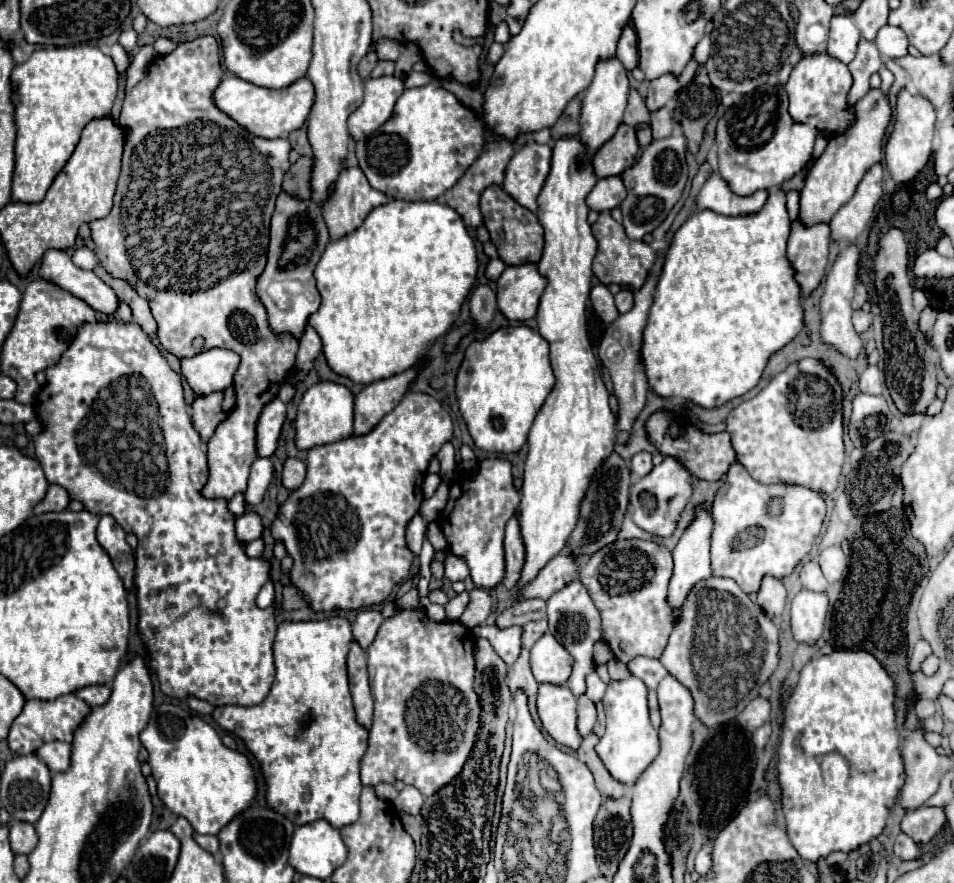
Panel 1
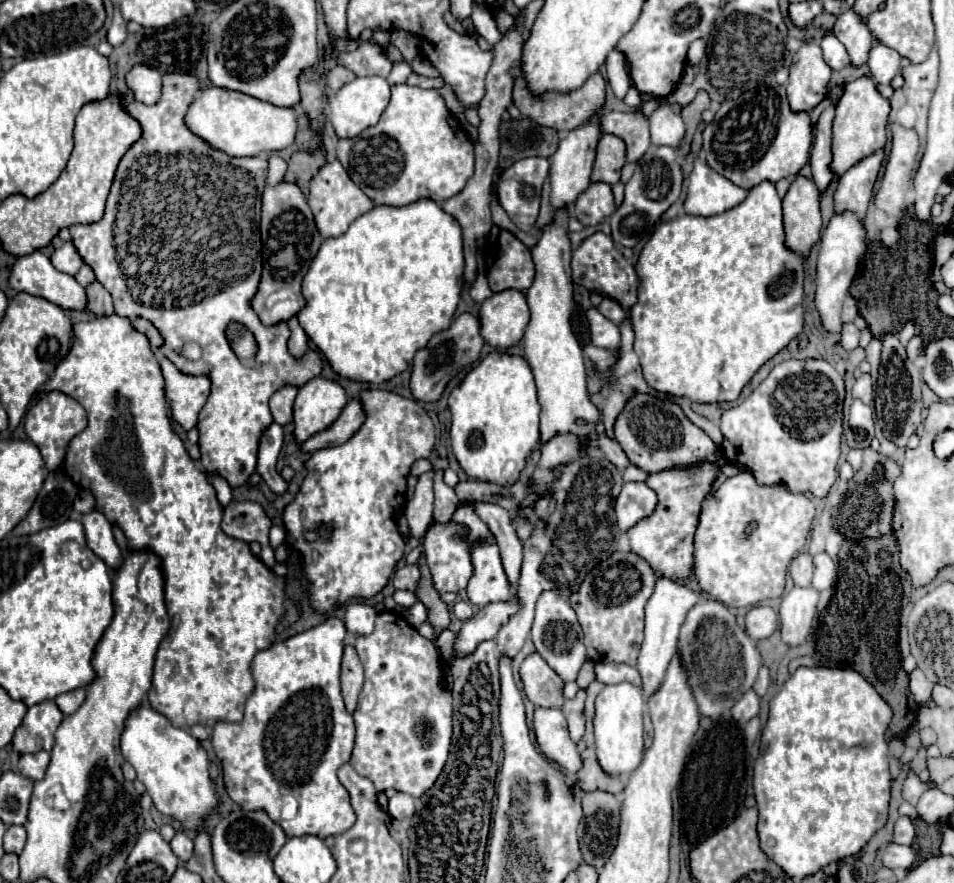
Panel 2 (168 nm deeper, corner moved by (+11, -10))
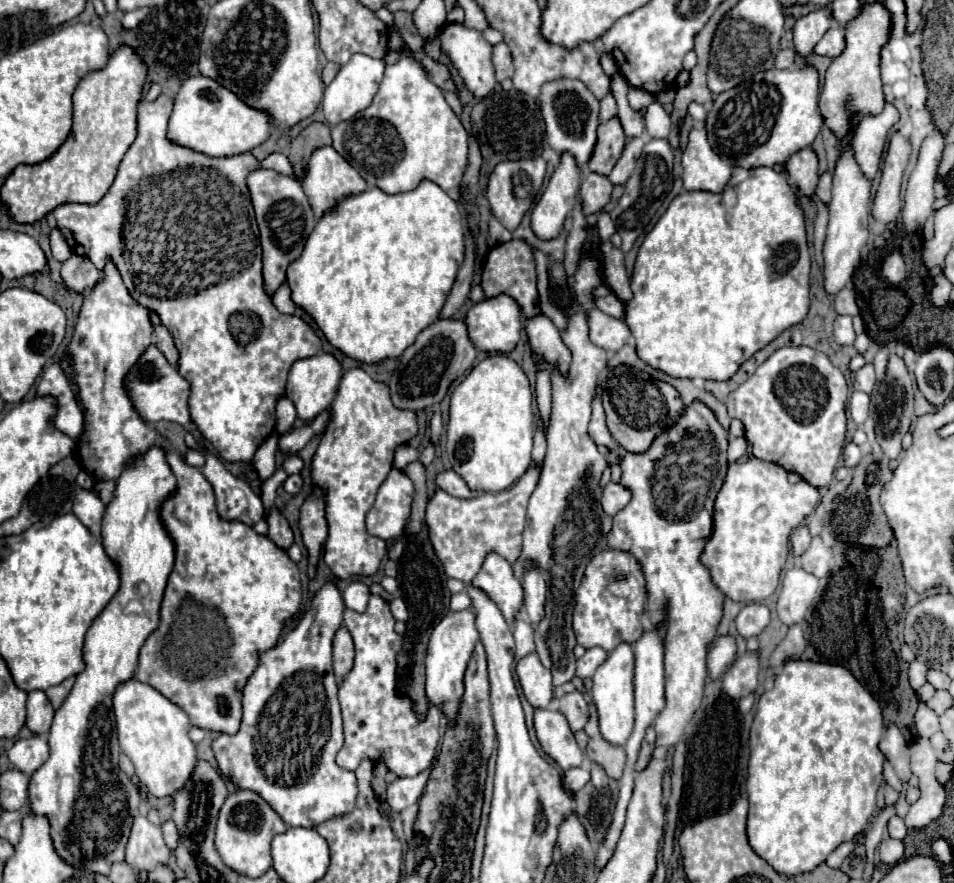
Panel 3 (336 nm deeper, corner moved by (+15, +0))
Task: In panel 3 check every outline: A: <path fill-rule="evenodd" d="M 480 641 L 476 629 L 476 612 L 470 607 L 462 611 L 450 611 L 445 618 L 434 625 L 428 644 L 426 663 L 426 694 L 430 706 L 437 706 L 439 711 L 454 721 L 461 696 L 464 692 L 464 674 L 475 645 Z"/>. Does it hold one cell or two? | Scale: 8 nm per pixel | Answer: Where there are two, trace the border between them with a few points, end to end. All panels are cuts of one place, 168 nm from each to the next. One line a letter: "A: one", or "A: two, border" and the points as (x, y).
A: one

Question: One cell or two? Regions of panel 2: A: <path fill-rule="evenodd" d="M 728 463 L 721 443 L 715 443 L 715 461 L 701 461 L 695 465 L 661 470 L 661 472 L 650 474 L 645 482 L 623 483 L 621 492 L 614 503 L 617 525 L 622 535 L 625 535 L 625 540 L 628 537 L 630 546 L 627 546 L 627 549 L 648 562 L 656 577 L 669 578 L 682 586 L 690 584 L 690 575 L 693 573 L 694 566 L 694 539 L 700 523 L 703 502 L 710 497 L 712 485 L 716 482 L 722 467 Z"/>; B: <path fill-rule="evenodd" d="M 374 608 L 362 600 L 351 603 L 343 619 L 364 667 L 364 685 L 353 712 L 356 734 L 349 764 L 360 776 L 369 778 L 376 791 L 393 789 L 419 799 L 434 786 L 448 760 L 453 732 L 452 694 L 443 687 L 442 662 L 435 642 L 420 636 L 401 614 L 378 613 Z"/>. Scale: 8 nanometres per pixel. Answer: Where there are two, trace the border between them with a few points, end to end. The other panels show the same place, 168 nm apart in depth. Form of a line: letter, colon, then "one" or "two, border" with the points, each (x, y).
A: two, border (644, 483), (655, 493), (657, 498), (655, 507), (646, 517), (639, 519), (625, 535)
B: two, border (379, 613), (375, 617), (372, 630), (365, 635), (356, 635), (353, 639)

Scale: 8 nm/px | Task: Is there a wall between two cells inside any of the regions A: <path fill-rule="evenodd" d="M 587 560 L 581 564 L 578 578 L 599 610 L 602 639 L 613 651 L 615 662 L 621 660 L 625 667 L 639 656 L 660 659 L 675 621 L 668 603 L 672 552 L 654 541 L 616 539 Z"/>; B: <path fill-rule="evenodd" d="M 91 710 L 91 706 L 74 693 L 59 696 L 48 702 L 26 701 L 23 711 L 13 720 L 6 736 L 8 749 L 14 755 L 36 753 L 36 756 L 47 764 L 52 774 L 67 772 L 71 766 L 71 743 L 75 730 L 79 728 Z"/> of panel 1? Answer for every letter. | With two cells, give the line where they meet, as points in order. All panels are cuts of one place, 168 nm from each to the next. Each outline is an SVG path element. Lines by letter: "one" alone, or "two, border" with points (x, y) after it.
A: one
B: two, border (70, 744), (59, 740), (47, 741), (36, 753)

